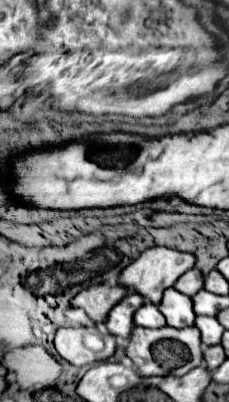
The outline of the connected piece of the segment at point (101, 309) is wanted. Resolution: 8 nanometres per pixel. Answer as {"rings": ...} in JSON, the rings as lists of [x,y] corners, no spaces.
{"rings":[[[98,284],[98,286],[90,286],[82,292],[78,292],[72,298],[72,306],[82,308],[92,322],[100,324],[100,322],[106,320],[106,314],[110,312],[110,308],[116,302],[120,302],[124,296],[126,296],[126,290],[118,284],[116,286]]]}

